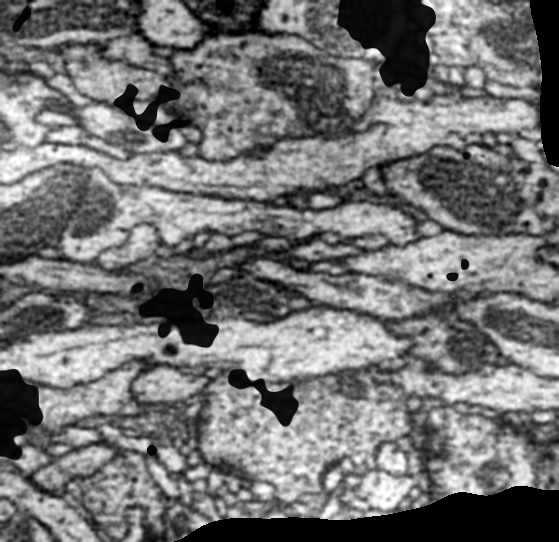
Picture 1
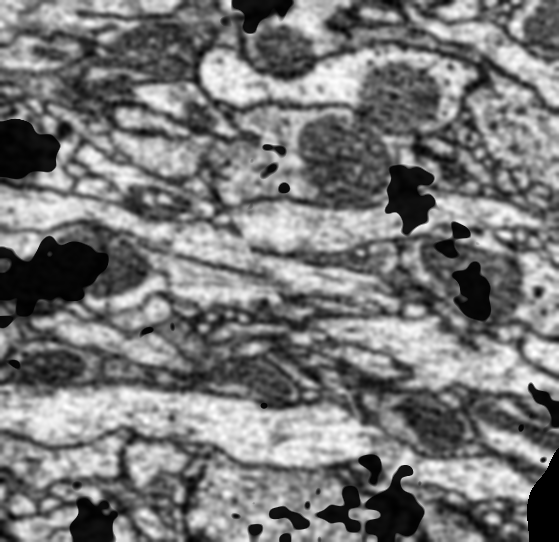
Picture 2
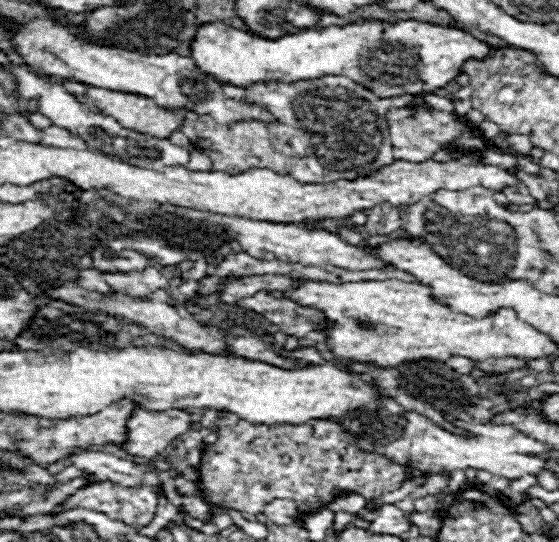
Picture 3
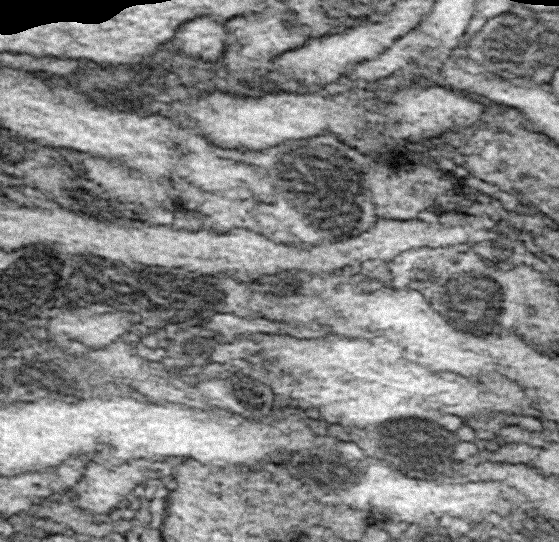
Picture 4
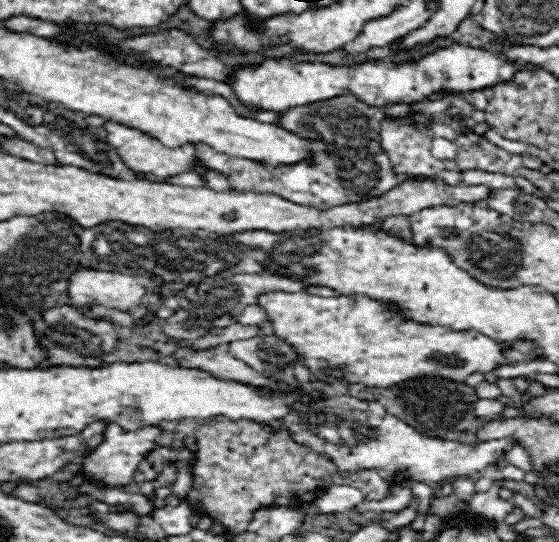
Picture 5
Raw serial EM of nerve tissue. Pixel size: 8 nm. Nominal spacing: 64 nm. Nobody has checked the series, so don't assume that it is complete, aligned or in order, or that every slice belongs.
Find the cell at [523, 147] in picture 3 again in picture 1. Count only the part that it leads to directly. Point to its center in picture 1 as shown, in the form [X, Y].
[475, 77]

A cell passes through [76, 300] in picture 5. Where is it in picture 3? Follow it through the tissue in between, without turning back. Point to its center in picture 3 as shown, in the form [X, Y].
[137, 284]

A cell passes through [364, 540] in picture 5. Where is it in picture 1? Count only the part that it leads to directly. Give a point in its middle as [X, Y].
[390, 459]

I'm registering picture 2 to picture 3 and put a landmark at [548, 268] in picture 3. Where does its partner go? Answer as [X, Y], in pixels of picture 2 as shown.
[548, 308]

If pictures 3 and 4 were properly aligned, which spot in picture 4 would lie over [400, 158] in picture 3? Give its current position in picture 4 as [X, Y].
[384, 216]

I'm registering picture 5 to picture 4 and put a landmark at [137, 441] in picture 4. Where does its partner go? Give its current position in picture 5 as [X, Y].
[160, 403]

